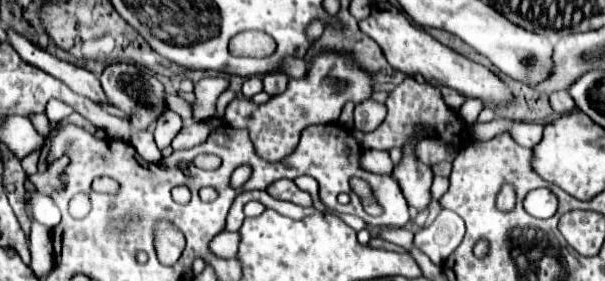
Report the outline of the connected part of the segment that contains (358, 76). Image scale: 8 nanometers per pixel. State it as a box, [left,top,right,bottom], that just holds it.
[221,49,373,161]

